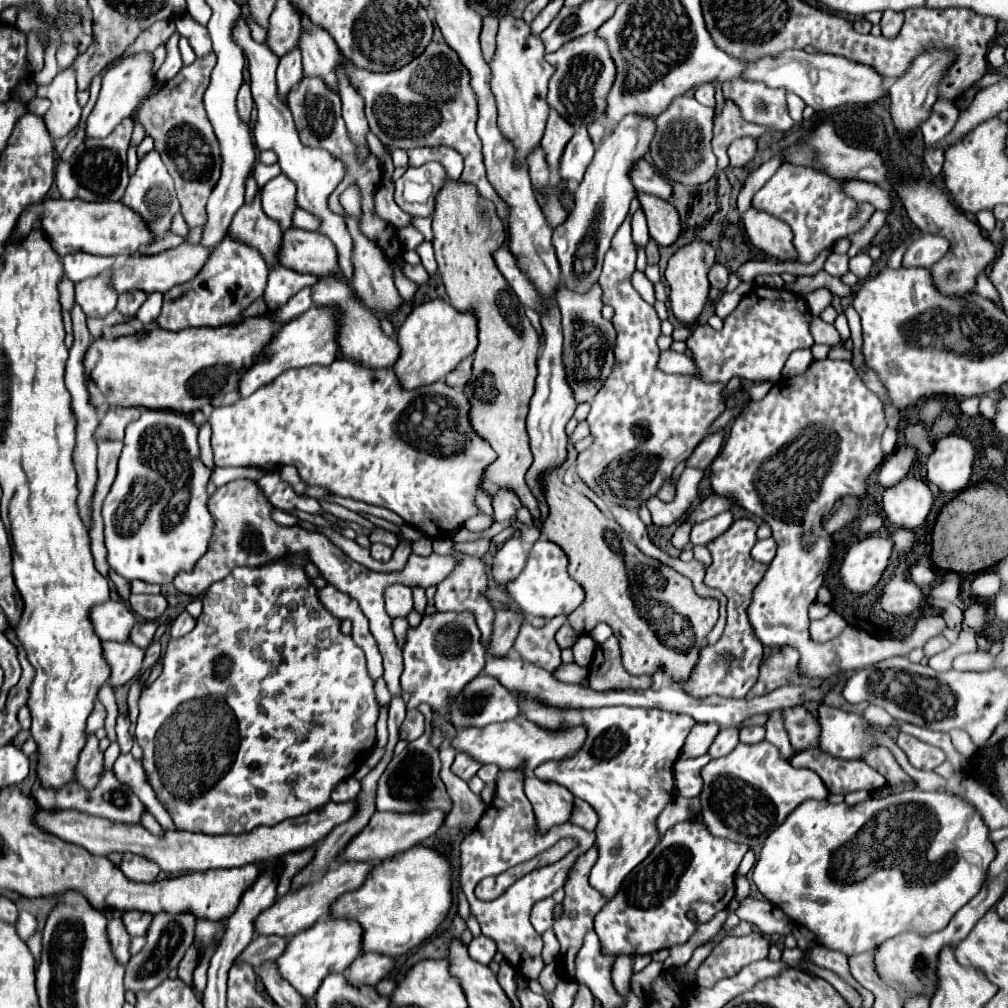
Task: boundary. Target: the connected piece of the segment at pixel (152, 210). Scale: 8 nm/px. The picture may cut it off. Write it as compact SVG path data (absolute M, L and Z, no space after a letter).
M151 151L147 153L141 161L139 161L139 167L137 167L137 173L131 177L129 181L129 187L123 195L123 203L133 209L135 213L141 215L141 219L145 221L147 229L151 231L151 237L153 241L159 241L165 237L165 233L171 229L171 221L175 217L175 213L179 213L179 201L175 197L175 187L173 187L173 181L171 181L171 175L167 173L159 153Z

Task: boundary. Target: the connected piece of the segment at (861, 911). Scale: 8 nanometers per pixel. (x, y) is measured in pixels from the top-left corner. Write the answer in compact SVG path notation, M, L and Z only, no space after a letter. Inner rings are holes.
M915 787L915 789L905 789L901 793L895 793L895 795L887 795L883 799L867 799L853 807L849 807L845 803L833 805L829 801L805 801L805 805L799 805L785 819L785 823L779 825L765 839L757 865L751 871L751 879L759 887L763 897L769 899L773 905L777 905L781 911L785 911L785 915L791 921L795 921L797 925L803 925L811 933L815 933L819 945L833 949L833 951L841 951L847 957L851 957L857 953L871 951L875 947L879 947L881 943L885 943L887 939L893 939L905 931L913 931L917 935L929 935L933 931L947 927L951 917L981 891L987 871L989 871L989 863L993 859L995 859L995 845L989 839L989 827L983 823L979 811L969 801L965 801L963 797L953 795L953 793L939 793L939 791L925 793Z

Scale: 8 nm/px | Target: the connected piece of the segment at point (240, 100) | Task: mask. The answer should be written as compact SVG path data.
M243 83L237 95L237 111L239 111L239 119L243 123L249 123L249 115L253 109L253 97L251 97L251 87L249 83Z

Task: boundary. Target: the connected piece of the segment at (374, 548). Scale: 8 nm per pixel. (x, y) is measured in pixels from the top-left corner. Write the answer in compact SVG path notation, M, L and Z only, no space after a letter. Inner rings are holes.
M373 543L369 551L371 551L371 557L377 559L377 561L389 561L391 555L393 555L393 549L383 545L383 543Z

